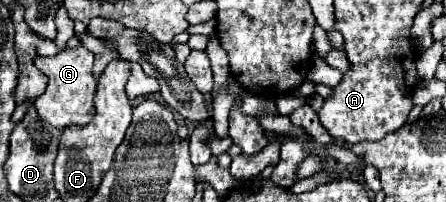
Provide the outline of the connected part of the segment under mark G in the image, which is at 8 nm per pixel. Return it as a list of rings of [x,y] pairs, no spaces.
[[[84,47],[64,49],[54,57],[36,57],[36,67],[48,77],[46,91],[34,99],[38,117],[56,129],[68,125],[86,125],[94,117],[94,97],[96,97],[96,79],[92,75],[94,53]]]

